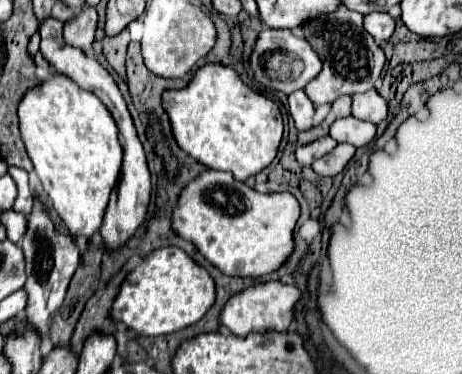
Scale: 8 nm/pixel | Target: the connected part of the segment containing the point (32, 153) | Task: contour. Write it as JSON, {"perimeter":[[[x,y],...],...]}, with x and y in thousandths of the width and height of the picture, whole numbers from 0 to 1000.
{"perimeter":[[[119,198],[110,214],[93,219],[84,235],[63,241],[54,251],[54,262],[41,278],[41,332],[76,460],[93,492],[93,508],[110,535],[115,561],[128,572],[132,594],[141,599],[145,626],[158,636],[171,631],[197,636],[219,610],[236,519],[253,492],[266,433],[266,396],[253,374],[253,337],[240,299],[227,289],[227,278],[214,262],[206,262],[206,251],[167,230],[154,209],[136,198]]]}

